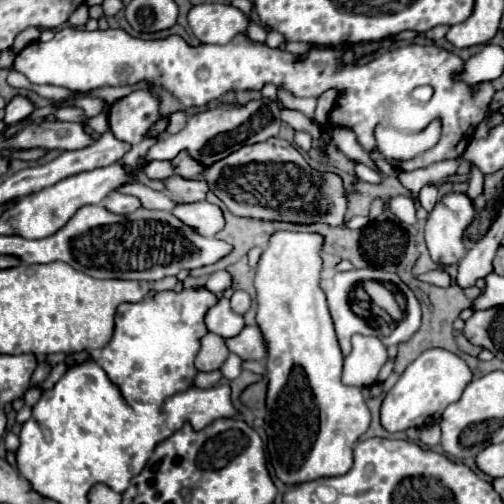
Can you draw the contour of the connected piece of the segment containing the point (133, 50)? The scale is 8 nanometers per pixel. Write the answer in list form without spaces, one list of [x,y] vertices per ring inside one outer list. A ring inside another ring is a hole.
[[[67,26],[57,30],[53,40],[37,40],[23,48],[17,54],[13,68],[25,74],[31,84],[55,84],[77,92],[101,86],[129,86],[147,82],[149,86],[161,86],[163,90],[171,92],[183,106],[205,106],[229,90],[261,90],[265,84],[275,84],[293,96],[313,98],[319,98],[329,88],[335,88],[337,98],[329,112],[327,128],[353,128],[357,142],[365,152],[373,152],[377,148],[373,136],[375,126],[385,120],[389,126],[405,132],[421,132],[429,126],[431,120],[441,122],[441,138],[433,148],[411,160],[389,160],[393,168],[413,172],[433,162],[463,156],[473,138],[473,130],[489,114],[489,102],[495,88],[491,84],[481,84],[477,94],[473,94],[469,88],[465,88],[465,84],[455,80],[455,74],[463,64],[457,54],[437,44],[409,44],[387,50],[363,64],[355,60],[347,66],[341,66],[339,60],[343,52],[345,48],[319,46],[313,48],[305,58],[299,58],[287,50],[251,42],[247,34],[235,36],[227,46],[191,46],[177,34],[167,38],[141,40],[129,36],[121,28],[97,28],[89,32],[85,28]],[[425,84],[433,88],[433,96],[429,102],[419,104],[411,98],[411,92],[413,88]]]

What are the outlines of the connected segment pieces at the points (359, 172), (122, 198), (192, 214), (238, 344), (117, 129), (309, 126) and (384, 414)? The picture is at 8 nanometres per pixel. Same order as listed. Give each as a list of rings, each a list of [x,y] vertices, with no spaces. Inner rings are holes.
[[[357,163],[355,165],[355,173],[356,175],[371,184],[378,184],[381,182],[381,177],[380,175],[374,171],[373,169],[369,168],[368,166],[366,166],[365,164],[362,163]],[[378,177],[379,177],[379,181],[378,181]]]
[[[111,192],[105,200],[105,208],[113,214],[131,214],[141,206],[141,202],[135,196],[121,194],[121,192]]]
[[[197,202],[197,204],[179,204],[173,208],[173,214],[191,228],[197,228],[203,236],[215,236],[223,230],[225,218],[217,204]]]
[[[245,326],[243,332],[235,338],[229,338],[225,340],[227,342],[227,348],[241,356],[243,360],[265,360],[267,358],[267,346],[265,346],[265,340],[263,340],[263,334],[257,326]]]
[[[135,90],[111,106],[111,132],[115,138],[133,144],[133,148],[123,156],[125,166],[137,168],[145,152],[155,144],[155,140],[141,140],[141,136],[145,136],[145,128],[149,128],[153,120],[159,120],[159,102],[147,90]]]
[[[283,110],[281,112],[281,120],[287,122],[289,126],[293,126],[295,130],[303,130],[303,132],[309,132],[313,136],[313,140],[319,138],[321,134],[321,128],[317,124],[313,124],[307,116],[303,116],[301,112],[295,112],[295,110]]]
[[[431,348],[419,354],[401,374],[397,384],[385,394],[381,404],[381,426],[387,432],[401,432],[407,428],[421,428],[439,422],[441,412],[461,398],[461,392],[471,382],[471,368],[453,352]]]

